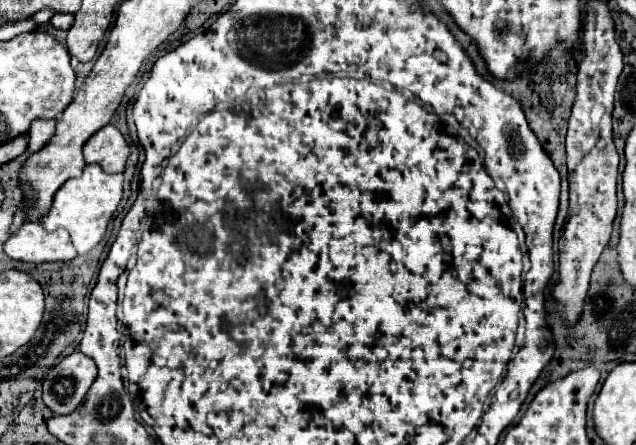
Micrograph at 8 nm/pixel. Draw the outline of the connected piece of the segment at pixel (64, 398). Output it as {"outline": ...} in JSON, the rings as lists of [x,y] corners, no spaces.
{"outline":[[[81,351],[65,357],[57,367],[49,369],[43,381],[43,403],[55,415],[69,415],[85,399],[95,381],[97,367]]]}

